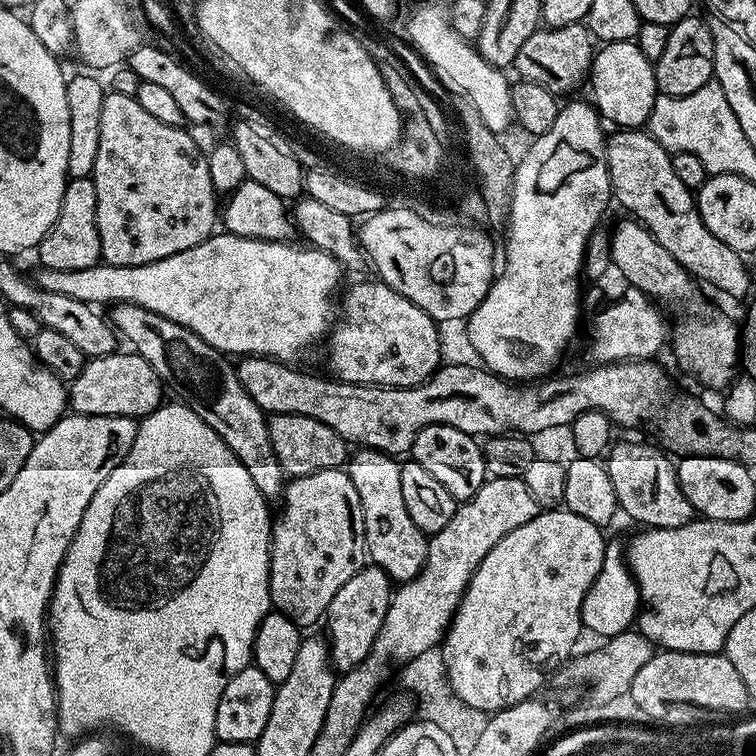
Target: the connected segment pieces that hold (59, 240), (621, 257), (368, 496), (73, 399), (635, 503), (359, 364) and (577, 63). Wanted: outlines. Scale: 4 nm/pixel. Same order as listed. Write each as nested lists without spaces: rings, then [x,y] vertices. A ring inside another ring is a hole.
[[[91,178],[69,180],[62,194],[62,206],[54,226],[38,245],[40,264],[54,270],[86,270],[86,266],[101,263],[100,235],[96,221],[98,190]]]
[[[624,218],[624,221],[621,222],[620,225],[617,226],[616,229],[611,229],[610,232],[610,243],[612,245],[612,258],[610,261],[611,267],[613,269],[616,268],[618,271],[621,272],[622,275],[624,275],[624,284],[637,288],[640,292],[645,292],[647,296],[652,297],[653,301],[656,302],[661,302],[660,300],[665,300],[666,303],[668,304],[680,304],[680,317],[677,318],[676,320],[676,328],[675,324],[674,327],[671,329],[670,332],[670,348],[672,344],[672,352],[674,355],[676,355],[676,360],[678,363],[681,364],[682,367],[685,368],[686,371],[688,372],[693,372],[694,375],[697,376],[698,379],[701,380],[702,383],[704,384],[709,384],[710,387],[712,388],[721,388],[721,390],[727,389],[729,385],[733,383],[734,380],[734,375],[732,376],[732,367],[739,365],[742,360],[742,345],[740,342],[740,328],[738,327],[737,321],[736,324],[734,321],[731,320],[730,317],[728,316],[723,316],[722,313],[719,312],[718,309],[715,308],[714,305],[712,304],[707,304],[706,301],[700,300],[700,296],[698,293],[696,293],[696,287],[698,287],[697,281],[694,279],[694,277],[689,274],[682,266],[681,264],[676,261],[675,258],[672,257],[670,254],[670,250],[666,250],[666,246],[662,246],[659,244],[658,241],[653,238],[648,233],[647,228],[644,227],[643,224],[640,223],[639,220],[635,218]]]
[[[361,447],[351,453],[346,471],[362,502],[367,559],[375,567],[382,569],[393,582],[412,580],[426,562],[429,537],[422,530],[418,530],[414,522],[410,522],[406,501],[402,499],[400,464],[387,452],[375,452],[372,448]]]
[[[117,350],[108,356],[93,356],[70,382],[68,402],[73,413],[82,416],[131,416],[143,418],[162,403],[160,375],[135,351]]]
[[[613,443],[606,453],[610,483],[614,485],[614,494],[618,494],[619,511],[623,515],[625,512],[645,529],[677,528],[688,524],[694,513],[682,494],[673,461],[668,461],[669,457],[659,447],[656,448],[648,444]]]
[[[372,280],[354,285],[344,296],[344,308],[342,304],[342,311],[330,333],[331,375],[346,384],[371,384],[378,388],[413,388],[425,384],[442,364],[437,321],[388,284]]]
[[[583,23],[571,24],[570,26],[562,26],[561,28],[549,28],[541,26],[536,29],[534,34],[530,34],[530,38],[526,38],[522,50],[518,50],[518,58],[514,65],[515,71],[520,71],[519,75],[523,79],[530,82],[538,82],[538,86],[546,86],[553,94],[561,94],[560,92],[568,92],[571,88],[576,88],[580,83],[585,83],[586,77],[589,75],[592,67],[592,58],[594,55],[594,37]]]

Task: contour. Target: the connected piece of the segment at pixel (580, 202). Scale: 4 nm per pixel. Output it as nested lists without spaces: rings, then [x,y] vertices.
[[[587,99],[572,100],[568,105],[561,107],[554,118],[554,126],[550,130],[543,132],[541,136],[535,137],[531,141],[532,145],[524,152],[524,157],[519,157],[515,165],[513,174],[513,184],[511,200],[509,202],[506,233],[508,241],[504,244],[504,260],[508,265],[504,268],[504,273],[497,275],[493,279],[492,285],[488,287],[486,298],[474,309],[471,316],[466,321],[468,327],[468,340],[472,343],[474,351],[480,355],[479,363],[488,371],[496,373],[497,376],[509,382],[532,382],[537,378],[544,378],[556,364],[556,359],[568,348],[568,343],[576,336],[576,327],[580,324],[580,280],[584,270],[584,251],[588,245],[588,238],[593,232],[597,231],[600,215],[608,208],[608,200],[613,199],[612,183],[608,173],[608,163],[606,162],[606,143],[605,125],[602,117],[595,107]]]

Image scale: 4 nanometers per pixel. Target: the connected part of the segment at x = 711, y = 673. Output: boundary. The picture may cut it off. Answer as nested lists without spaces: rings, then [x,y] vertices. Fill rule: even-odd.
[[[657,651],[656,655],[650,658],[650,662],[646,662],[646,666],[642,666],[642,670],[638,670],[638,674],[634,674],[630,700],[633,700],[633,705],[637,709],[640,709],[644,704],[656,704],[656,700],[693,700],[697,706],[702,706],[709,714],[740,712],[750,704],[746,682],[742,682],[738,670],[734,670],[734,662],[730,662],[728,657],[719,651],[707,652],[706,654]]]

